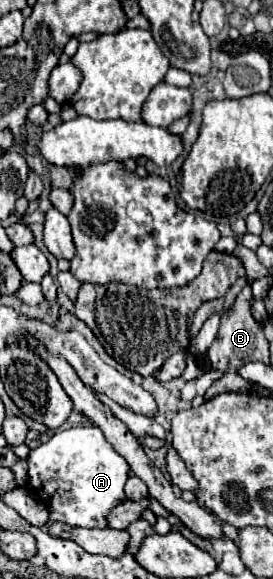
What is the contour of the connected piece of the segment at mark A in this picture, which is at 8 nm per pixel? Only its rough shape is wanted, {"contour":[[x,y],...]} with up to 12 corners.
{"contour":[[97,426],[29,452],[51,522],[105,528],[129,466]]}

